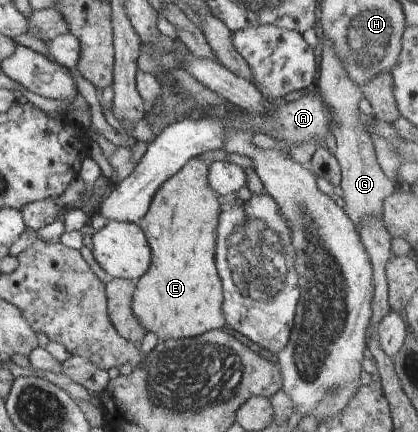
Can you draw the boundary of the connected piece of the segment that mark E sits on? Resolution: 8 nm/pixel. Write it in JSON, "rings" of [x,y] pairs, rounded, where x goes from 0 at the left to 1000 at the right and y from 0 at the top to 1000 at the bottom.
{"rings":[[[474,363],[452,368],[423,403],[376,438],[352,495],[330,514],[356,558],[364,600],[356,625],[325,657],[313,713],[335,752],[373,773],[380,792],[474,780],[500,764],[538,755],[529,722],[536,699],[531,653],[514,606],[529,468],[522,449],[498,428],[500,387]]]}

